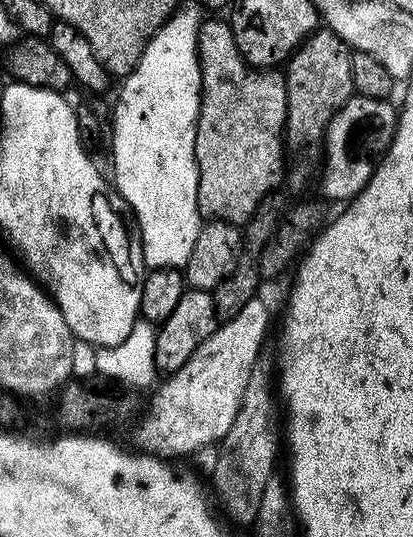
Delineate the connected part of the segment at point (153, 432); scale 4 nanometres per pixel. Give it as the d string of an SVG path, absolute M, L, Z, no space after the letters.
M262 298L250 300L248 306L244 306L244 310L236 314L236 318L221 321L213 334L204 338L200 346L196 346L192 358L188 358L188 362L184 362L180 370L169 373L163 379L166 381L153 389L154 397L151 398L150 405L147 406L146 413L143 414L142 421L134 432L134 440L138 443L135 445L147 454L174 458L170 456L186 456L189 452L198 452L201 448L208 447L210 443L213 445L215 442L221 442L242 408L248 378L254 373L254 363L263 355L262 343L266 340L266 331L269 328L270 308Z

